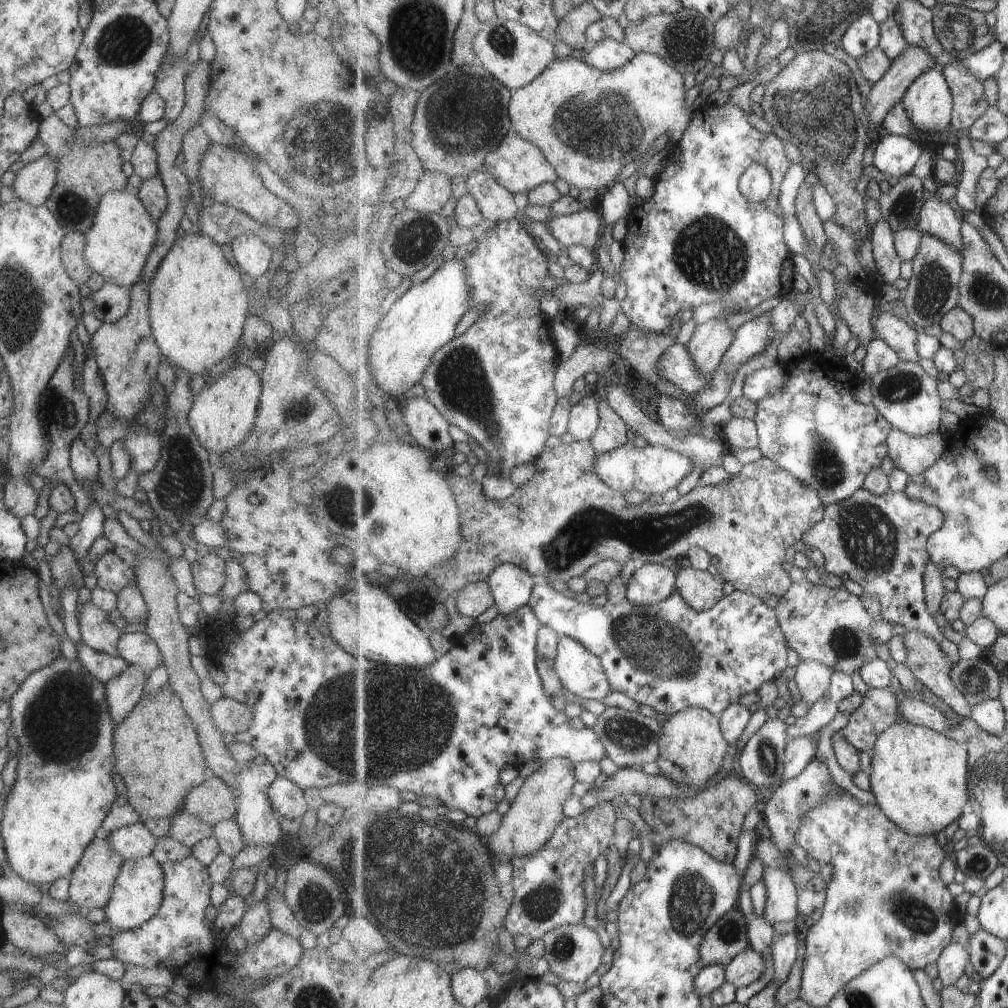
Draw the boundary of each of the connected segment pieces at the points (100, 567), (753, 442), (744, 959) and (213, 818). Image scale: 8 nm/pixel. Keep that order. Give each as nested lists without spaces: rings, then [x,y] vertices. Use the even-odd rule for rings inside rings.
[[[107,551],[95,560],[93,574],[96,586],[103,590],[111,590],[116,594],[127,584],[136,584],[136,575],[127,568],[127,564],[113,551]]]
[[[732,417],[723,427],[724,441],[730,449],[748,449],[760,446],[758,426],[754,419]]]
[[[749,946],[726,965],[726,981],[738,988],[749,986],[755,980],[759,980],[765,970],[767,970],[765,957]]]
[[[215,775],[193,786],[184,798],[187,814],[214,825],[216,822],[235,817],[236,802],[231,790]]]

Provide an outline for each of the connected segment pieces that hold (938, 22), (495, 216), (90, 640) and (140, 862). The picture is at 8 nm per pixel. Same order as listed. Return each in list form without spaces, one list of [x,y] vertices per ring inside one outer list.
[[[936,3],[932,9],[939,42],[957,58],[969,58],[997,41],[995,30],[991,33],[987,26],[984,12],[945,3]]]
[[[483,166],[466,178],[468,192],[475,196],[481,212],[494,223],[511,220],[518,216],[517,202],[507,187],[501,186]]]
[[[91,600],[77,606],[80,640],[93,650],[105,652],[107,656],[117,656],[117,628],[111,624],[111,616],[97,607]]]
[[[151,855],[122,862],[106,905],[104,921],[115,930],[135,929],[157,914],[163,896],[162,868]]]

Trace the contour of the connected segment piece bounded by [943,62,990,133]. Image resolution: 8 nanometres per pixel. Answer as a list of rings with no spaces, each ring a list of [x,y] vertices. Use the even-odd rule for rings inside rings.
[[[959,62],[943,69],[954,94],[955,106],[951,128],[958,133],[967,133],[990,107],[983,84],[971,70],[961,66]]]

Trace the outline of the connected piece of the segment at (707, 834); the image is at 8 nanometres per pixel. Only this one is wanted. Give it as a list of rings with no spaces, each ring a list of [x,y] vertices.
[[[731,774],[714,787],[693,795],[671,798],[642,795],[638,809],[640,817],[650,828],[654,847],[679,838],[703,848],[719,862],[733,862],[743,822],[759,800],[756,787],[745,781]]]

